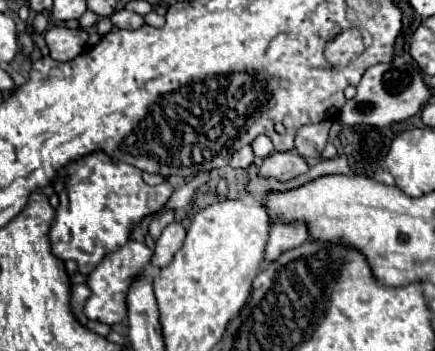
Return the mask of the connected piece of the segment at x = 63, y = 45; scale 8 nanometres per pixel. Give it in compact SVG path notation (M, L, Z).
M55 26L45 34L51 58L59 62L73 60L77 54L81 54L81 50L87 44L87 38L89 34L83 28L65 28L65 26Z

